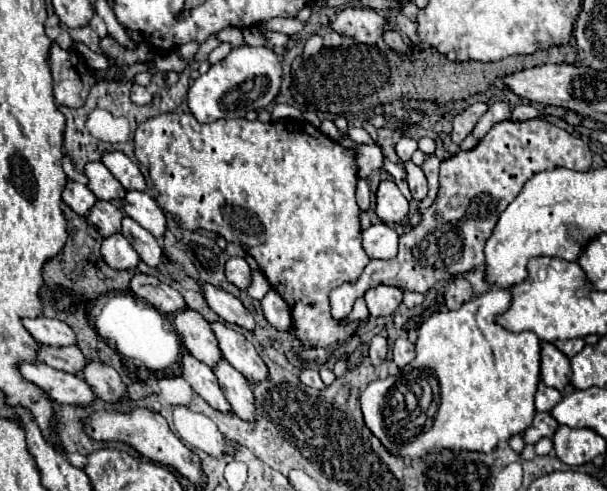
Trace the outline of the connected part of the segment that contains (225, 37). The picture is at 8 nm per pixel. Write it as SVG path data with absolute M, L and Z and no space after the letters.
M225 28L225 30L221 30L221 32L217 34L217 38L219 38L219 42L231 44L231 48L241 48L241 46L245 46L245 40L243 40L243 34L241 34L239 28Z

